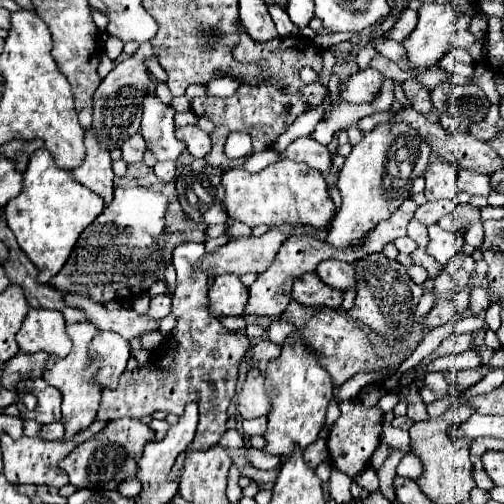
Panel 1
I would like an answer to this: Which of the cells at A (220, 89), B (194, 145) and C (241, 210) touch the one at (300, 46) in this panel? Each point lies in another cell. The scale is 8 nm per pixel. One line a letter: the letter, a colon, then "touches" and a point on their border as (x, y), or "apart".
A: touches (227, 96)
B: touches (211, 146)
C: touches (232, 168)

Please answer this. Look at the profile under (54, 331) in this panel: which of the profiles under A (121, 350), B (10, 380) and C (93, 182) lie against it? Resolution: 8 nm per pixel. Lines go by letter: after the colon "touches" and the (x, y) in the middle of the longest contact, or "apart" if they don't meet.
A: apart
B: touches (35, 352)
C: apart

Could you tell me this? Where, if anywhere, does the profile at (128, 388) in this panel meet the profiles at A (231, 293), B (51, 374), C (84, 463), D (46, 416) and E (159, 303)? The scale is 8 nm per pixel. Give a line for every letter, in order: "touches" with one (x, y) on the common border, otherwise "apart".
A: touches (207, 308)
B: touches (99, 404)
C: touches (123, 417)
D: apart
E: touches (170, 305)

